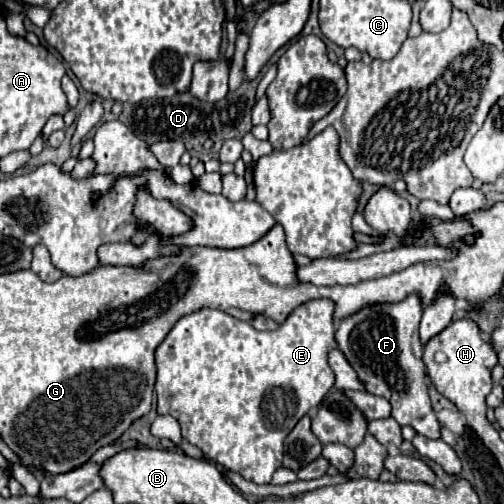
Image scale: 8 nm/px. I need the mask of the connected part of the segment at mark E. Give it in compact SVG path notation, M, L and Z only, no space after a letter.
M313 299L303 303L301 307L297 307L285 323L281 323L281 327L277 331L257 331L251 323L239 321L231 315L227 315L221 309L199 309L195 313L183 315L175 327L169 331L169 335L165 337L165 341L157 347L155 351L155 363L157 363L157 383L155 383L155 393L157 393L157 413L159 415L171 415L179 421L181 425L181 433L183 439L189 441L191 445L197 445L211 461L237 471L241 477L245 477L247 481L253 483L269 483L271 475L275 473L275 469L281 467L281 459L283 459L283 441L285 437L291 433L291 429L297 425L297 421L307 415L309 411L317 409L319 403L323 401L323 397L327 395L327 391L333 387L335 383L335 375L327 363L327 353L335 347L335 325L333 325L333 303L329 299Z

